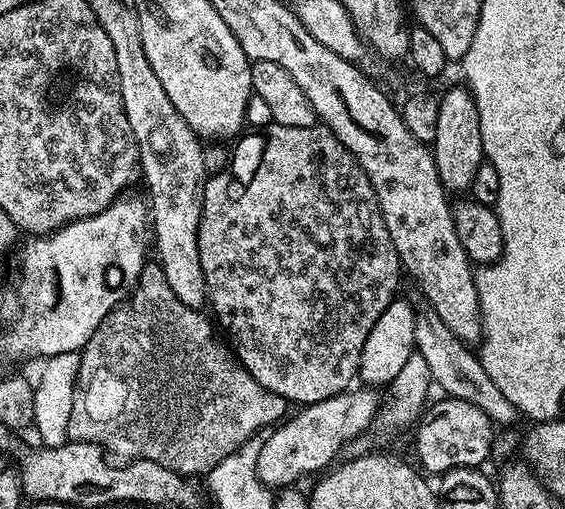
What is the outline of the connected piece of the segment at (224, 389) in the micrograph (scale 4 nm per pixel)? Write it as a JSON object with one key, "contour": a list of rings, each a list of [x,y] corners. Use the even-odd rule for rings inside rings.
{"contour":[[[145,262],[142,273],[136,279],[131,291],[132,300],[128,304],[125,302],[123,305],[117,306],[112,314],[104,318],[102,325],[98,325],[98,329],[94,329],[94,337],[90,337],[92,343],[100,343],[100,347],[104,347],[104,359],[112,359],[112,363],[104,363],[104,367],[108,367],[108,371],[112,371],[112,375],[104,375],[104,383],[84,383],[84,371],[81,369],[78,369],[76,375],[80,378],[80,391],[84,391],[84,387],[104,387],[104,395],[88,395],[88,399],[76,399],[76,407],[71,406],[70,419],[76,419],[76,411],[80,411],[80,419],[96,419],[96,435],[92,435],[92,423],[84,423],[84,427],[80,427],[80,431],[72,431],[68,437],[69,440],[74,435],[80,435],[77,443],[97,443],[99,447],[104,448],[109,456],[121,455],[121,460],[124,461],[145,459],[154,461],[158,465],[164,465],[166,469],[179,475],[204,477],[220,461],[225,460],[235,450],[238,450],[244,442],[250,440],[259,431],[279,424],[289,414],[288,400],[262,389],[262,385],[258,385],[258,381],[254,381],[254,377],[250,377],[250,373],[240,364],[240,360],[236,358],[231,346],[218,334],[213,320],[207,314],[204,316],[203,310],[178,301],[178,296],[174,294],[174,289],[170,289],[170,281],[166,281],[166,273],[160,267],[159,262]]]}

